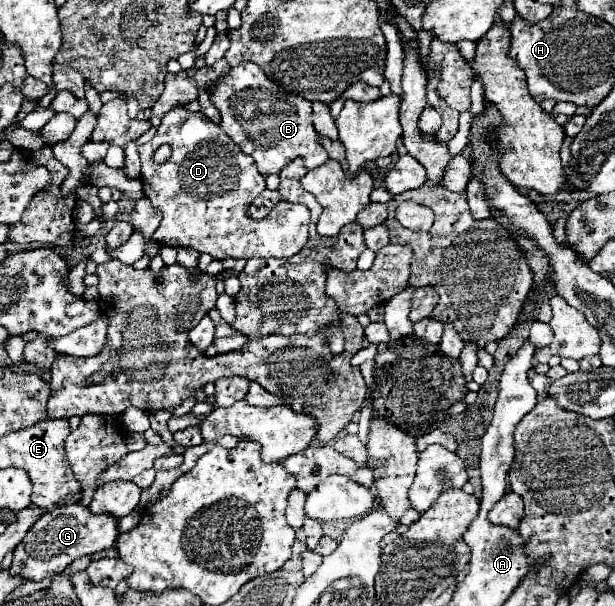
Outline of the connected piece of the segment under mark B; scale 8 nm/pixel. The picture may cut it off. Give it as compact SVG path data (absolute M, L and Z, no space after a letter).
M242 62L232 68L230 74L210 90L210 100L222 114L220 128L242 148L244 154L254 158L262 176L280 174L280 170L294 158L304 158L308 170L328 160L312 126L312 104L306 98L288 94L268 80L260 66Z

